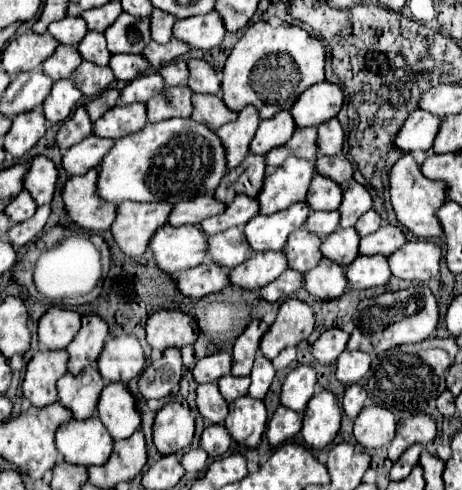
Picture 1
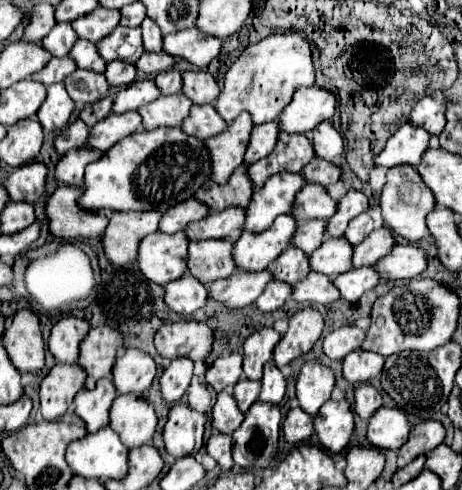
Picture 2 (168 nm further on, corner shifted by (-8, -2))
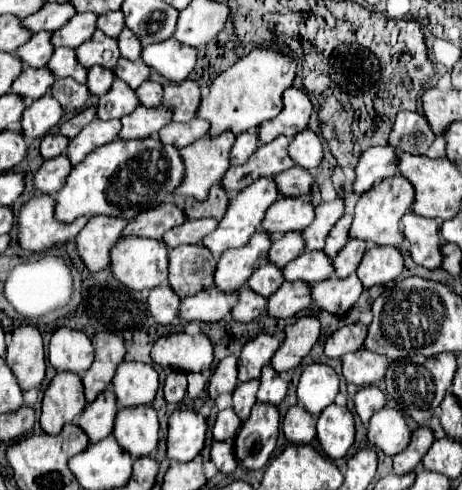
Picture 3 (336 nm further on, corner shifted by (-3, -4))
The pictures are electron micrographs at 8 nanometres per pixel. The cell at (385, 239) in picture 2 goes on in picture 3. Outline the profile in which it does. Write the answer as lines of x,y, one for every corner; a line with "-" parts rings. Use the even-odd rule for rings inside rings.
349,240
345,248
333,258
333,268
339,278
347,278
349,274
355,272
359,258
363,258
365,254
365,246
367,244
363,240

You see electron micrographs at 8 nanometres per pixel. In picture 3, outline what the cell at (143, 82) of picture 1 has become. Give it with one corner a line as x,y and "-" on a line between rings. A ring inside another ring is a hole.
115,78
109,92
99,98
97,110
99,110
99,120
111,120
111,118
121,118
135,110
139,106
139,100
135,98
135,92
123,84
123,80

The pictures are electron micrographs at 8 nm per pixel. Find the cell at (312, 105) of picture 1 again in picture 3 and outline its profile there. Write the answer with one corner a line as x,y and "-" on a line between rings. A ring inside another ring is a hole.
287,88
287,92
283,92
283,110
279,112
279,116
263,122
257,128
257,138
261,144
267,144
281,134
293,138
297,132
307,128
309,116
311,116
311,102
307,94
297,88

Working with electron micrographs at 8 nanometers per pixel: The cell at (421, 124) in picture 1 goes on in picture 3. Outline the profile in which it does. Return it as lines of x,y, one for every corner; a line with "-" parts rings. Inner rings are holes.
373,146
359,156
355,168
355,182
351,186
353,194
363,194
379,180
397,174
397,158
391,146

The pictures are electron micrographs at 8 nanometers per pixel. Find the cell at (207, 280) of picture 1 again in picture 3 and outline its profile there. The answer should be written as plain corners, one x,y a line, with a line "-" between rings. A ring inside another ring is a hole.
161,284
159,288
153,288
147,296
149,312
159,324
173,324
177,320
179,302
181,302
179,296
167,284

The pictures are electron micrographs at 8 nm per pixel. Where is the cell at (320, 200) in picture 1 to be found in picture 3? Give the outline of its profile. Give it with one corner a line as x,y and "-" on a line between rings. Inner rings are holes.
279,198
267,216
263,218
261,228
267,234
285,234
285,232
303,232
315,220
315,208
301,198

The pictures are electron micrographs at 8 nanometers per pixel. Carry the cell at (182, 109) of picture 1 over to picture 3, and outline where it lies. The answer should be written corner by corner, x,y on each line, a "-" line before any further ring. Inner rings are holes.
137,106
131,114
121,118
123,128
119,132
119,138
121,140
147,138
147,136
159,132
169,122
171,122
171,112
167,108
163,108
163,106
157,106
157,108

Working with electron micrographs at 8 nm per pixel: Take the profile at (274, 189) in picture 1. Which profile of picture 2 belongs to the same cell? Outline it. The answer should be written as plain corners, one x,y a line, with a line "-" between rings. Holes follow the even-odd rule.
280,172
268,178
260,190
254,190
250,204
246,206
244,230
262,232
272,226
280,214
292,212
292,202
304,184
306,178
300,172

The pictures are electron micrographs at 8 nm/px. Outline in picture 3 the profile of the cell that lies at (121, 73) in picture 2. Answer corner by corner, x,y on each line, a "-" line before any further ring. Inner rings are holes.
89,68
87,70
87,88
91,92
91,96
103,96
103,92
107,92
111,88
115,80
115,74
109,68

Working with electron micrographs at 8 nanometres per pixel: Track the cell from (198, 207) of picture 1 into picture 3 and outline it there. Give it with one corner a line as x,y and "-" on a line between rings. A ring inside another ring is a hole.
159,204
159,208
151,208
141,212
133,220
129,220
123,236
145,236
159,240
167,230
183,224
187,218
175,204

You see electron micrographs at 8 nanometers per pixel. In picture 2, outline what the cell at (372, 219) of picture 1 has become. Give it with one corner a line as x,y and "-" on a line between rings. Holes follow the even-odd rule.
364,212
364,214
356,216
356,218
348,224
344,236
348,238
348,242
352,242
352,246
356,246
356,244
360,244
372,230
374,230
372,216
370,216
368,212

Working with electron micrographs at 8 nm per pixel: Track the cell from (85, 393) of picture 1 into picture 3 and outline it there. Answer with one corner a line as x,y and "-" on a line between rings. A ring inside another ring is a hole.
105,390
99,394
99,398
85,406
85,410
79,416
79,426
89,436
89,440
95,444
103,438
107,438
113,432
113,422
117,414
117,402
113,390

